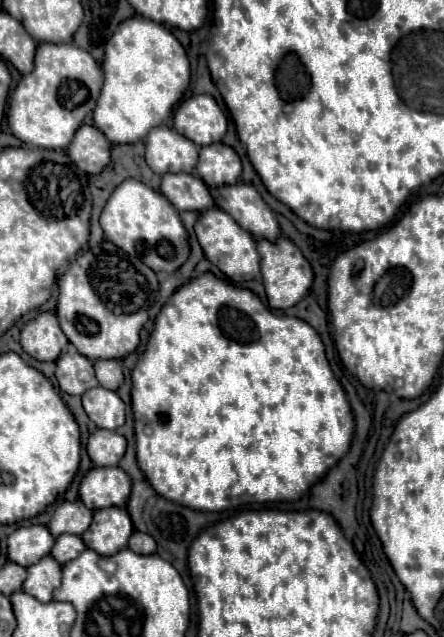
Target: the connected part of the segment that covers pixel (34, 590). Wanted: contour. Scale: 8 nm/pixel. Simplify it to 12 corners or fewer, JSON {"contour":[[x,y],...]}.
{"contour":[[51,555],[27,567],[23,591],[51,601],[61,565]]}

